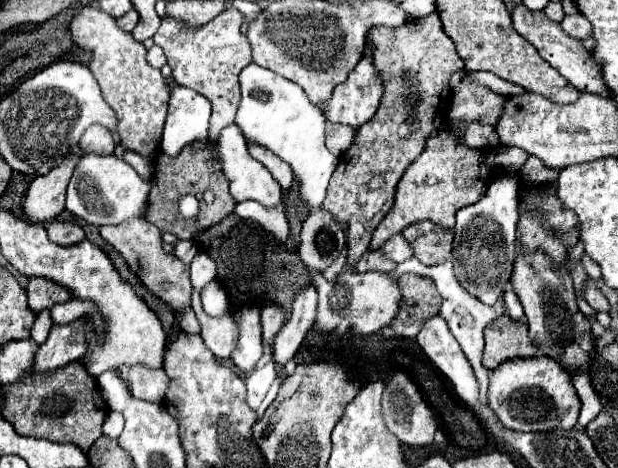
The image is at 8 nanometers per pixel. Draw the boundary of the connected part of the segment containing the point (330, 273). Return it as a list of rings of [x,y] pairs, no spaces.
[[[347,247],[343,249],[339,257],[329,266],[324,272],[323,276],[327,280],[334,279],[340,273],[346,271],[349,268],[347,265]]]

